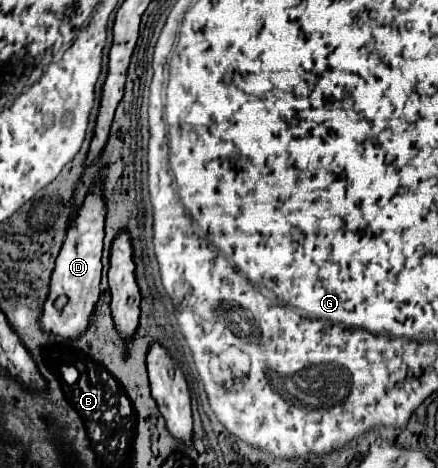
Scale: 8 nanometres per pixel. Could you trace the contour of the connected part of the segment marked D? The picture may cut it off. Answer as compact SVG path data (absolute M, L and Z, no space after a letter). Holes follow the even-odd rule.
M97 184L95 188L89 190L83 208L75 214L67 228L67 238L63 242L63 248L57 256L57 264L53 270L51 278L51 292L49 298L43 304L43 312L39 316L41 328L47 334L57 334L63 338L77 338L89 328L89 318L93 316L95 304L99 300L101 288L101 250L103 250L103 226L105 226L105 196L103 196L103 186ZM59 296L65 296L67 302L63 308L55 306L55 300Z

